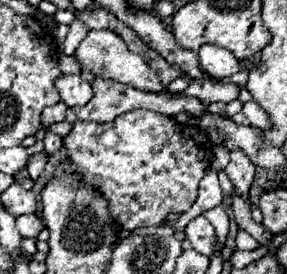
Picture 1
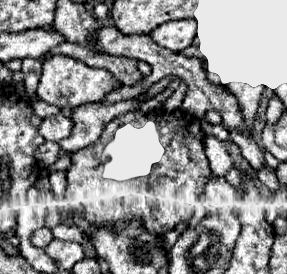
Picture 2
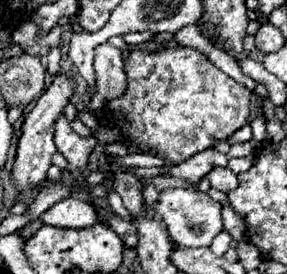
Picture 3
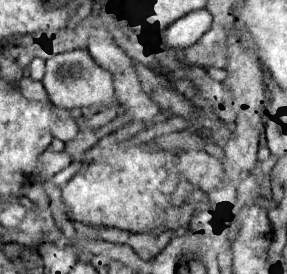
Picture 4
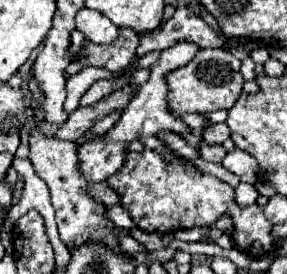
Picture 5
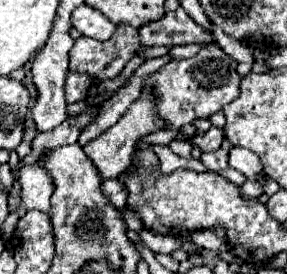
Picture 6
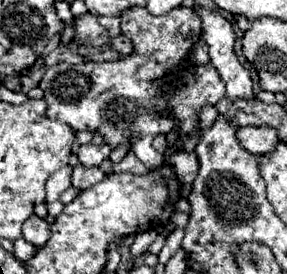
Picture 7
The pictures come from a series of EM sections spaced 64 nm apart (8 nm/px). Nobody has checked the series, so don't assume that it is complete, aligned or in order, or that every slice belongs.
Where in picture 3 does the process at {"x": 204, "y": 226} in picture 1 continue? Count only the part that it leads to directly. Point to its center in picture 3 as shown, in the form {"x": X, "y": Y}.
{"x": 109, "y": 68}

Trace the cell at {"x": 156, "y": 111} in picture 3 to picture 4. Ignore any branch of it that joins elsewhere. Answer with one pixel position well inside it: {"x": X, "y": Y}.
{"x": 129, "y": 187}

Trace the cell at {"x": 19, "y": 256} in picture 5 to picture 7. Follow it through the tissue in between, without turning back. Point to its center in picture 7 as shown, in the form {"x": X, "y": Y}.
{"x": 286, "y": 190}

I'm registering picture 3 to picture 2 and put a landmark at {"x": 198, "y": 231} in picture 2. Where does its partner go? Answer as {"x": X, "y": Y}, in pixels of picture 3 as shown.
{"x": 150, "y": 30}

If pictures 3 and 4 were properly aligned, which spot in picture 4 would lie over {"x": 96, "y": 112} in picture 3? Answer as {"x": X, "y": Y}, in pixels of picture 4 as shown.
{"x": 205, "y": 134}

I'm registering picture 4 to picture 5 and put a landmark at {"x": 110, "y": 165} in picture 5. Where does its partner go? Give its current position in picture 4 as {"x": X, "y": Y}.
{"x": 176, "y": 165}

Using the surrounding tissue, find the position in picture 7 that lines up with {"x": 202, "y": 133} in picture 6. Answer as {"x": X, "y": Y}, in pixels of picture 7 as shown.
{"x": 92, "y": 141}

